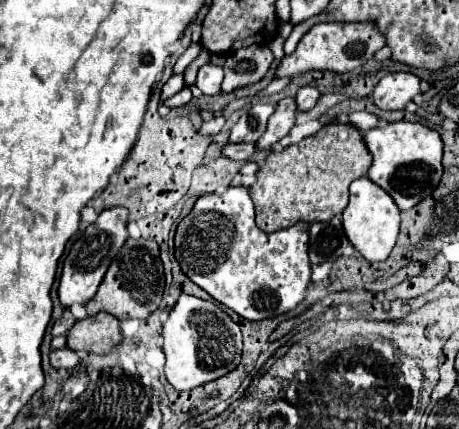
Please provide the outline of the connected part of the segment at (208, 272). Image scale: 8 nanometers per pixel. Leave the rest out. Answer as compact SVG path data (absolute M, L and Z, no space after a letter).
M229 187L225 193L207 193L197 199L191 213L177 225L175 231L175 259L181 271L215 301L233 309L249 321L269 319L295 309L311 283L311 265L307 257L309 223L297 223L279 233L265 233L255 225L255 209L247 187Z

